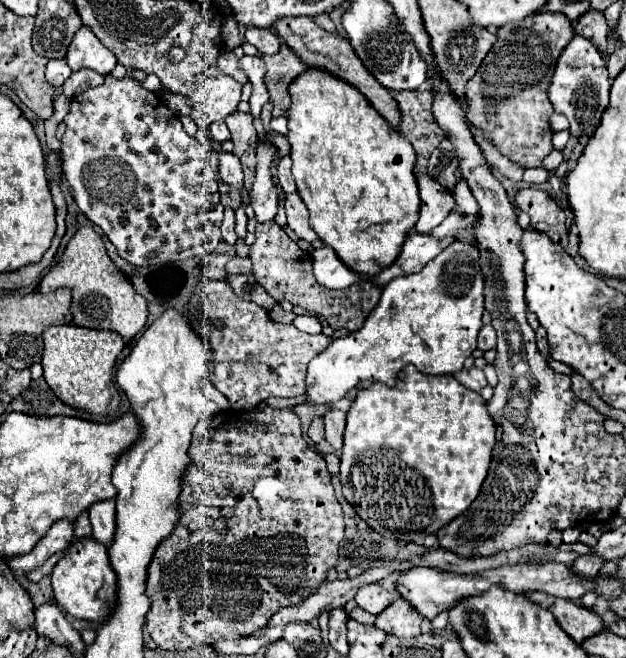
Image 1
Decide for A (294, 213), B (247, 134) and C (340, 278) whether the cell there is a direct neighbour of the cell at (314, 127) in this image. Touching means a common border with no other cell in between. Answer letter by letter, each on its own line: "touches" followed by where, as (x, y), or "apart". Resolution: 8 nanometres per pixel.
A: touches (308, 214)
B: apart
C: touches (341, 260)

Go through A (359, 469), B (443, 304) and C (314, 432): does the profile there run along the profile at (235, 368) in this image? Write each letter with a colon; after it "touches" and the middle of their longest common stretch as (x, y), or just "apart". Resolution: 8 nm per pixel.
A: apart
B: touches (309, 362)
C: apart

